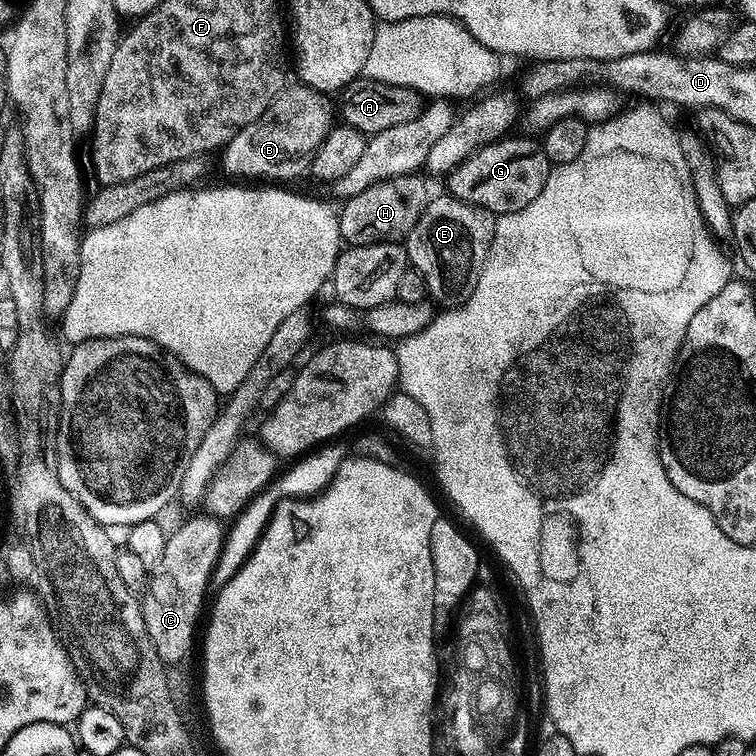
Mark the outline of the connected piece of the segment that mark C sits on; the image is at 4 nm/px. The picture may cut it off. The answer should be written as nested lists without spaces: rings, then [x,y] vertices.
[[[199,515],[182,521],[173,532],[171,529],[167,533],[162,558],[151,565],[148,585],[140,600],[147,633],[165,660],[183,658],[188,641],[198,637],[196,623],[200,620],[200,611],[206,608],[204,595],[210,592],[212,571],[224,548],[225,525],[215,516]]]

